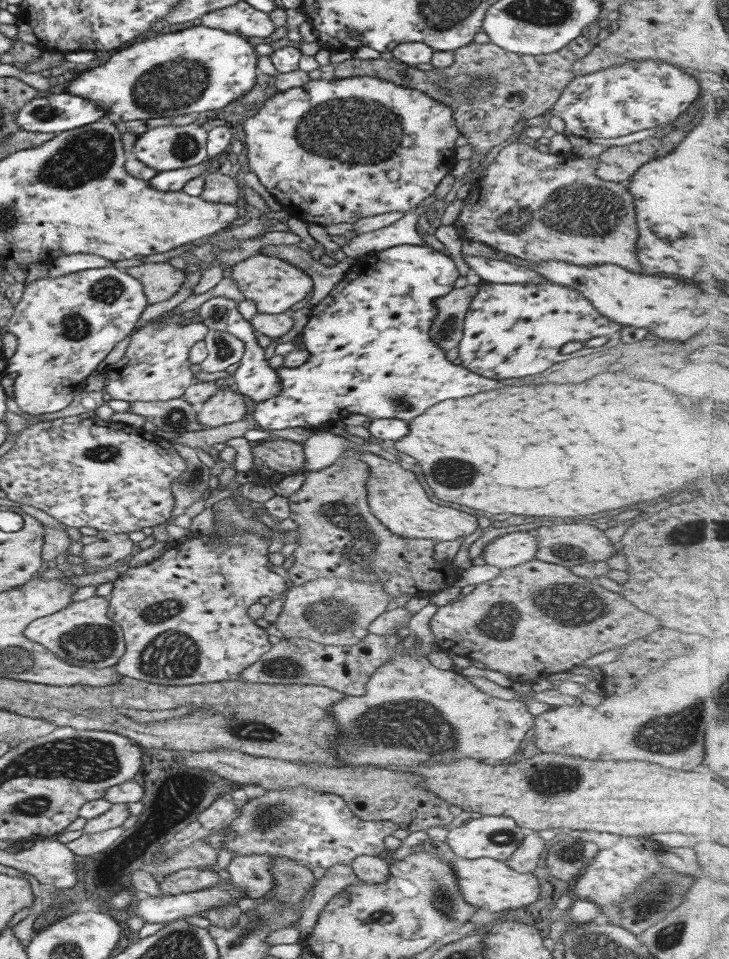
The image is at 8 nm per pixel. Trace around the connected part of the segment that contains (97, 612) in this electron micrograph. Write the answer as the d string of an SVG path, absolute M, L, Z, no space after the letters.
M97 595L69 603L56 614L33 620L25 628L24 636L72 666L90 670L113 667L125 653L125 646L121 628L107 618L108 605L107 597Z

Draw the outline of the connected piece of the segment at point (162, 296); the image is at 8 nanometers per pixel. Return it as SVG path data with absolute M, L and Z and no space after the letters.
M168 263L141 264L124 270L128 276L141 283L148 305L167 300L182 286L185 270L177 270Z

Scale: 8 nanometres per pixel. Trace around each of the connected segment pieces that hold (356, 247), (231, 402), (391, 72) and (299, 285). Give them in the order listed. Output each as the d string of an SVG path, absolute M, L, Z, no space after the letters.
M412 210L403 212L399 220L389 226L368 232L353 234L340 250L351 260L362 259L372 253L400 244L427 245L417 233L417 214Z
M218 389L213 396L196 408L195 419L204 428L213 428L238 421L249 410L239 392L227 389Z
M579 35L563 46L561 50L544 55L523 55L510 53L489 42L469 43L452 52L453 62L445 68L421 71L412 65L387 60L347 59L334 65L332 78L367 76L381 78L397 86L409 87L447 105L452 110L453 120L460 135L467 139L473 149L471 168L477 168L486 153L494 146L513 136L517 120L534 116L546 116L554 100L574 74L571 64L583 58L596 43L596 38Z
M255 253L255 255L237 262L231 267L230 277L235 280L243 298L253 300L255 308L257 308L256 312L263 314L288 313L288 308L303 300L305 294L313 286L311 277L299 268L275 256L262 255L261 253Z

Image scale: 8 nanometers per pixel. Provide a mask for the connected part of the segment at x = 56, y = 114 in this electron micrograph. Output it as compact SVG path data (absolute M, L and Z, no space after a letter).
M62 92L29 100L25 106L17 110L15 122L18 128L28 132L57 134L104 120L104 117L105 111L97 103L93 104L89 99Z

